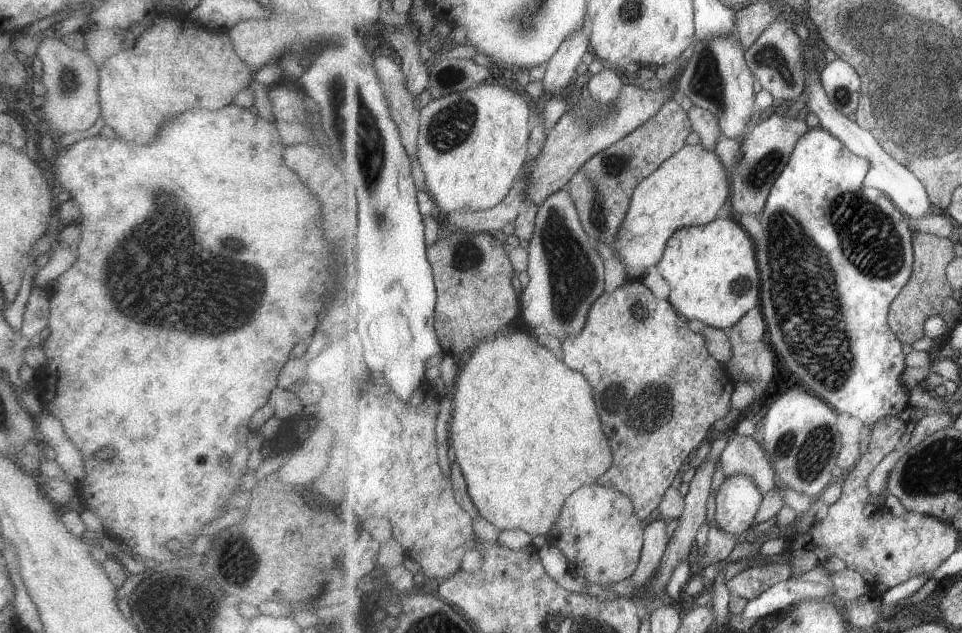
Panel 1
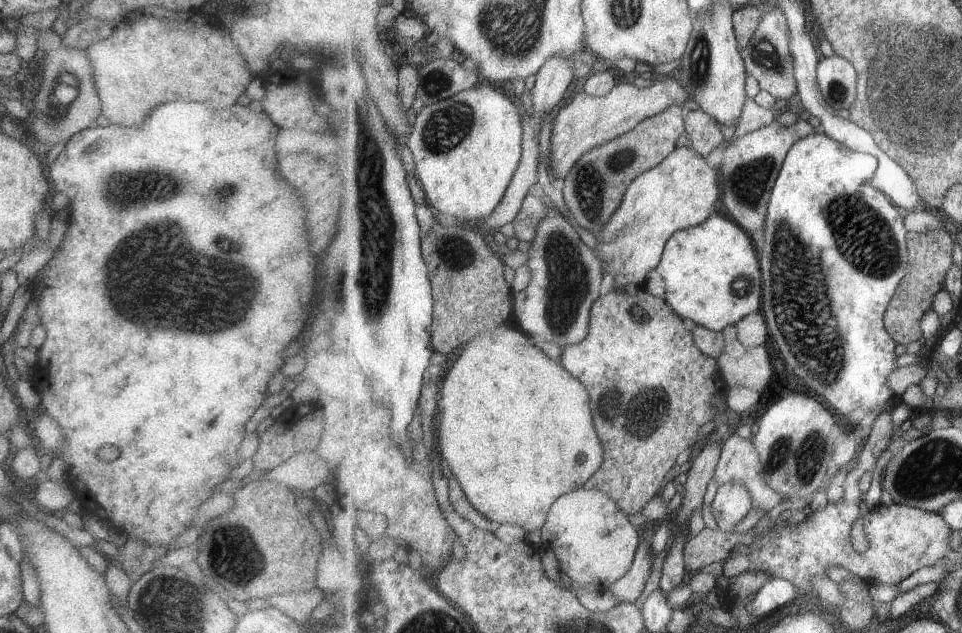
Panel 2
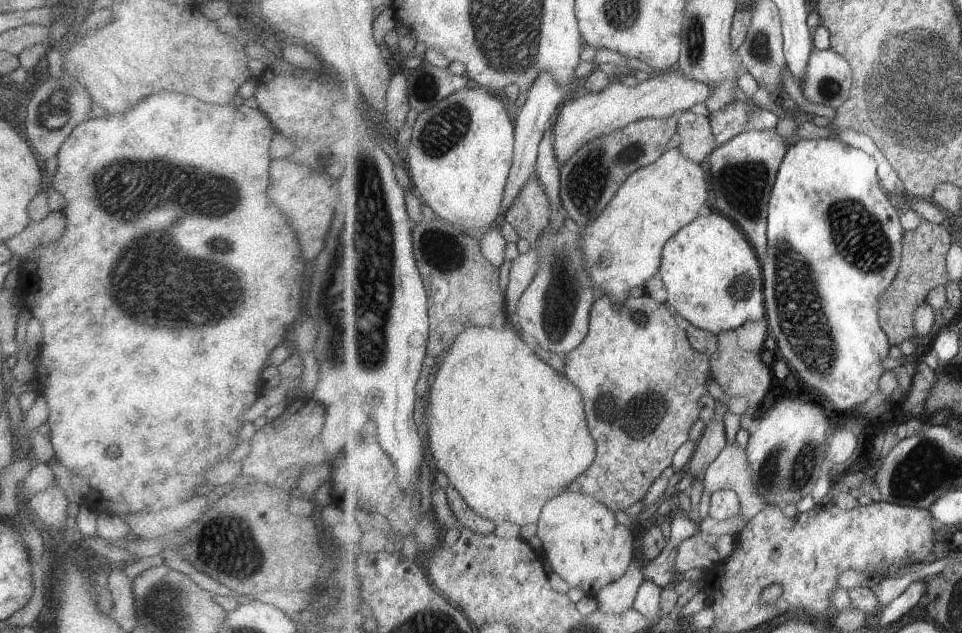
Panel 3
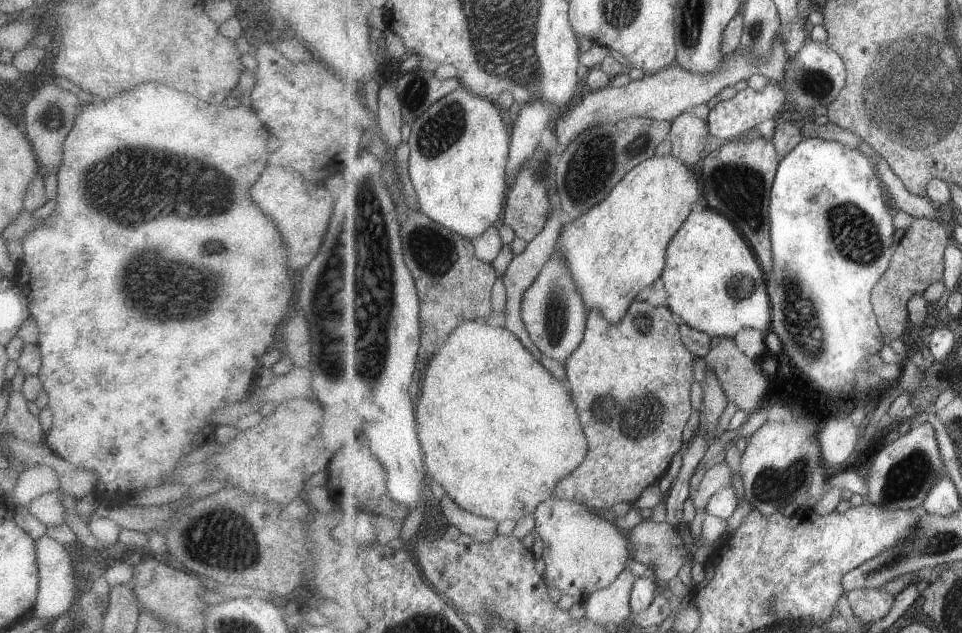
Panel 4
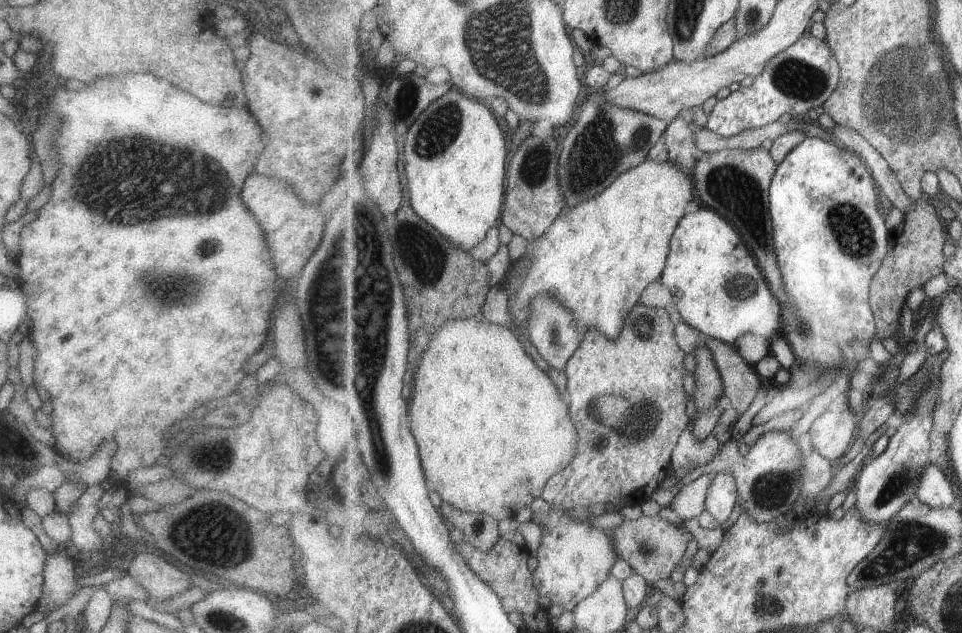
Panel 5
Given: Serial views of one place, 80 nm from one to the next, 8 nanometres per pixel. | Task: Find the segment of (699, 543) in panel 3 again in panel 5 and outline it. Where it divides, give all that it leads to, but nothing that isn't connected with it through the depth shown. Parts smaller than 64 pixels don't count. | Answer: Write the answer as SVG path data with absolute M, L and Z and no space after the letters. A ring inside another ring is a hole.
M641 515L638 519L626 519L622 526L611 533L619 560L626 560L651 583L671 576L673 569L685 556L687 542L691 540L689 531L681 532L677 526L659 516Z

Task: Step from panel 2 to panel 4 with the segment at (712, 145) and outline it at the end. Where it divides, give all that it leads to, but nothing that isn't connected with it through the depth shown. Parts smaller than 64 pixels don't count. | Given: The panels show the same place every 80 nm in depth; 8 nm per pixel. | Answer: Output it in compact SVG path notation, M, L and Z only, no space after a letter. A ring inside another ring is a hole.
M685 112L672 122L668 137L673 141L672 155L689 166L697 168L703 160L703 150L712 146L712 136L707 120Z

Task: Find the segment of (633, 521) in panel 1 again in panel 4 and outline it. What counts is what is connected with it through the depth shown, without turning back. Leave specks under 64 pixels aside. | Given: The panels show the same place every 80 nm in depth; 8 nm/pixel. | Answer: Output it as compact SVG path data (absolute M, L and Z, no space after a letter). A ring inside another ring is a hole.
M549 497L536 508L535 533L545 546L542 559L545 562L544 579L549 586L569 595L573 602L585 602L596 590L615 582L626 569L629 556L627 531L613 526L589 510L588 504L573 499Z

